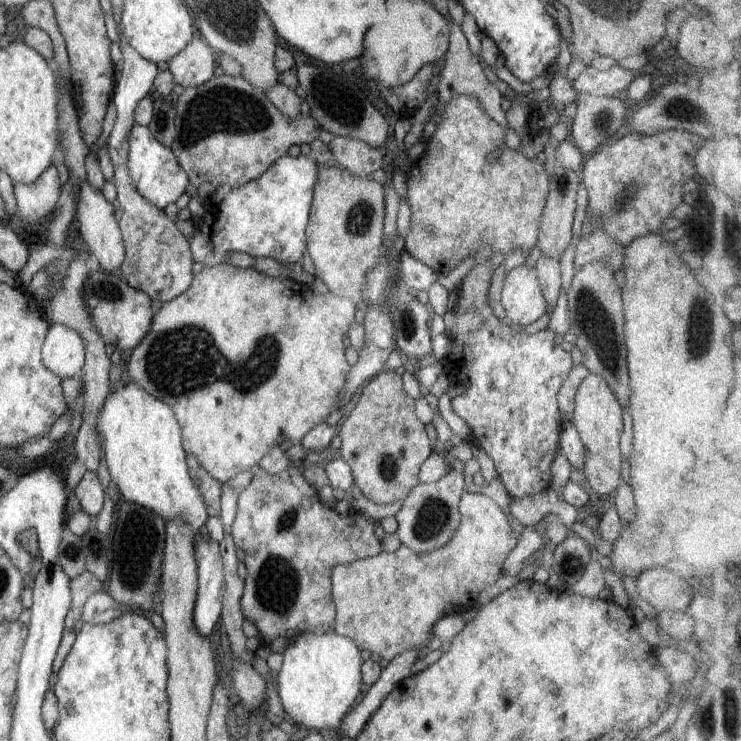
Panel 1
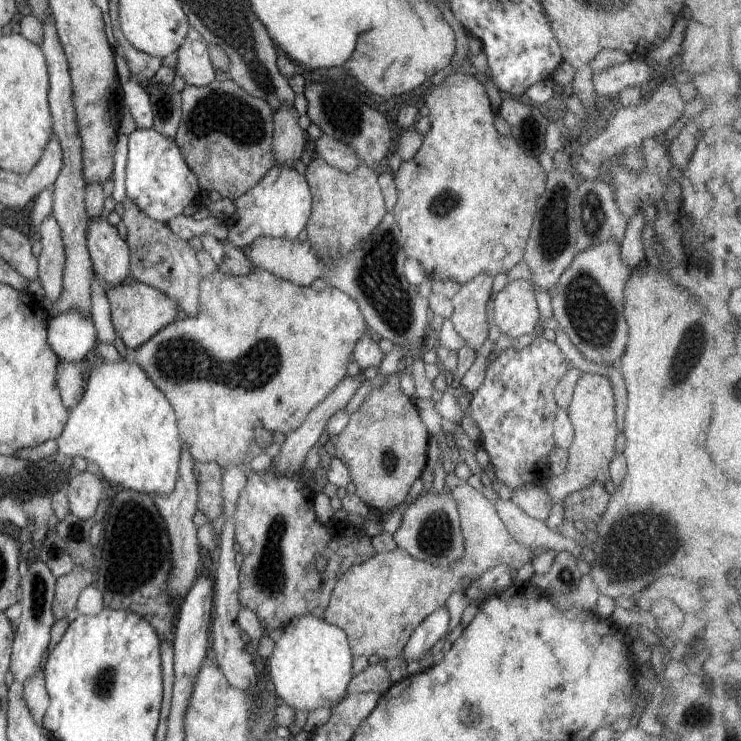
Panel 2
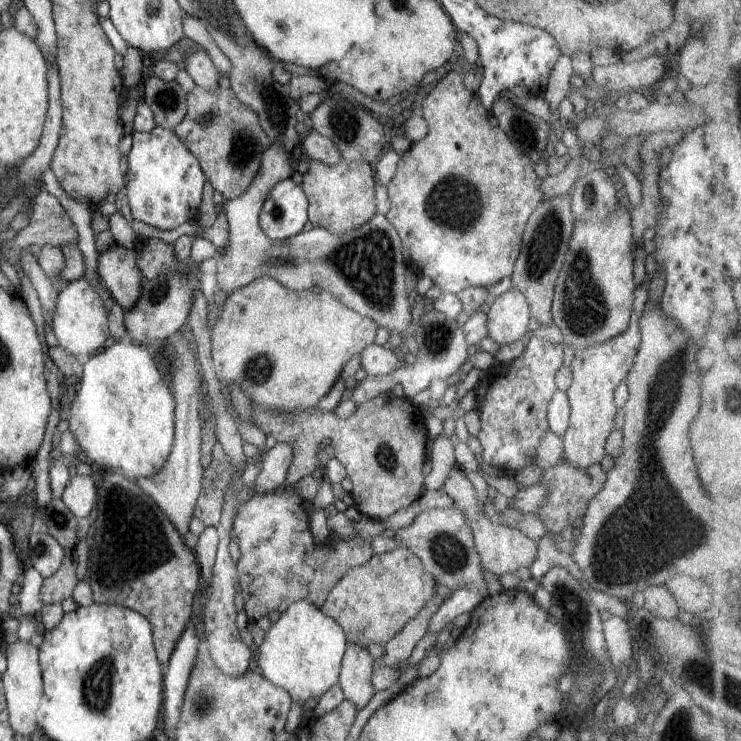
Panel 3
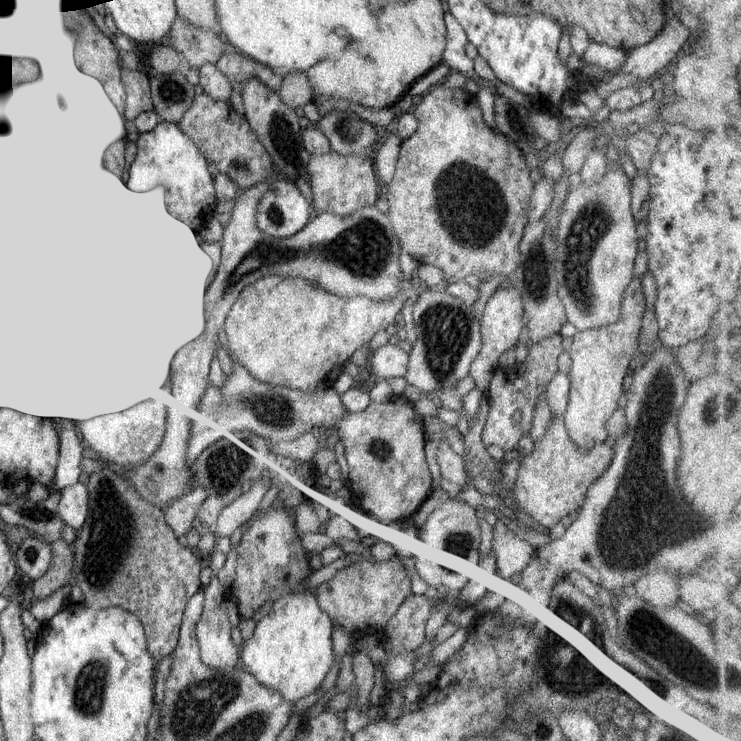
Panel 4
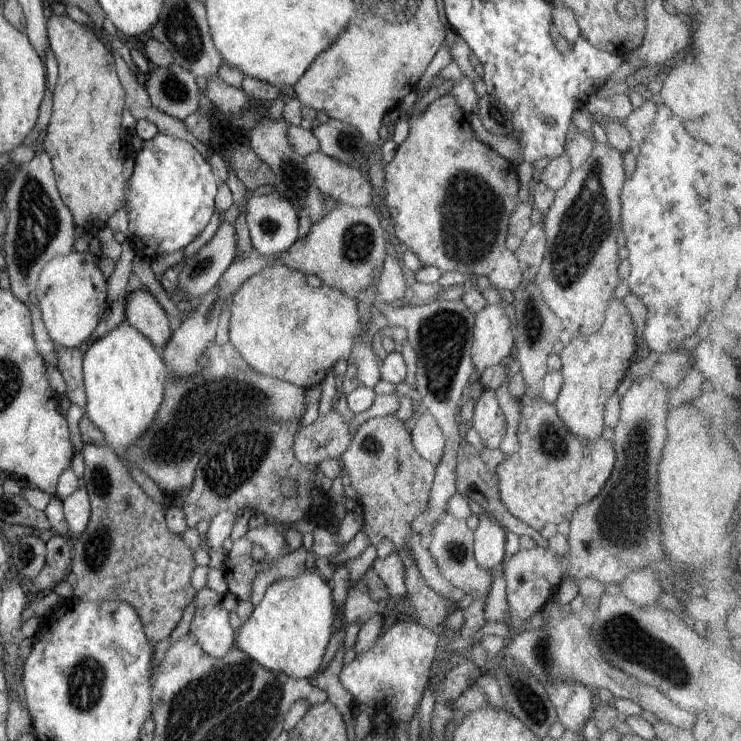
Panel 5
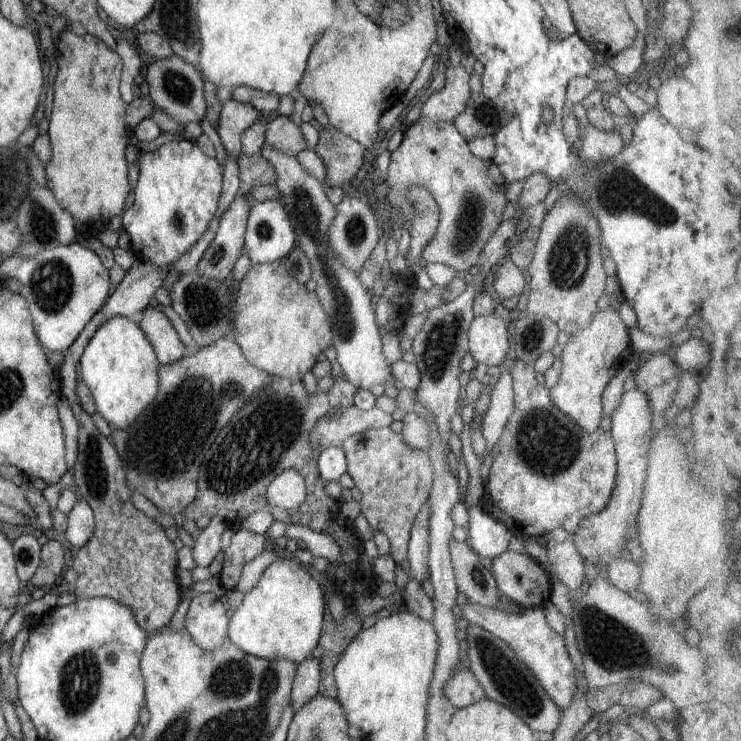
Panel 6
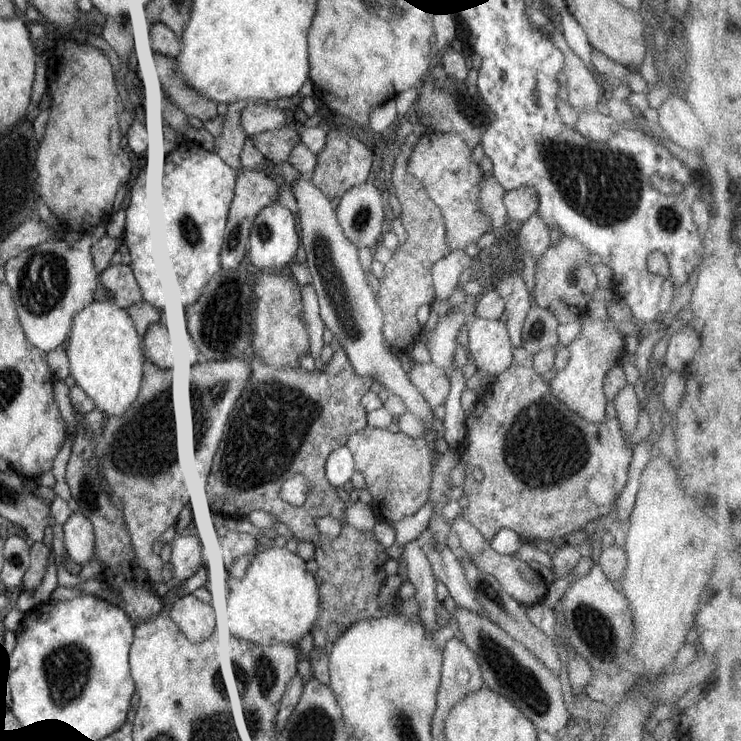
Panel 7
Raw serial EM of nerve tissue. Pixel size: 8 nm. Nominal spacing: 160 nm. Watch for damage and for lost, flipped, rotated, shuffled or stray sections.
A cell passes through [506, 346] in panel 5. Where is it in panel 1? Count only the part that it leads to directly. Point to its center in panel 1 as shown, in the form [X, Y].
[521, 297]

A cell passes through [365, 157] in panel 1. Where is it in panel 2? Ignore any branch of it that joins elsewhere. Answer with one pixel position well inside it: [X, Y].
[342, 157]

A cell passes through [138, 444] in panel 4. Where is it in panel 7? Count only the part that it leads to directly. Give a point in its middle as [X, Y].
[105, 356]

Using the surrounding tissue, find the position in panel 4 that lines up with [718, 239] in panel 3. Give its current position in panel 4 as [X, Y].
[722, 232]

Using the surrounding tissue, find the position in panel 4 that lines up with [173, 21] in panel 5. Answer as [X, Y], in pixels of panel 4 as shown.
[174, 19]

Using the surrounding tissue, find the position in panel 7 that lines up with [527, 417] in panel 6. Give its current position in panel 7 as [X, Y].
[530, 417]

